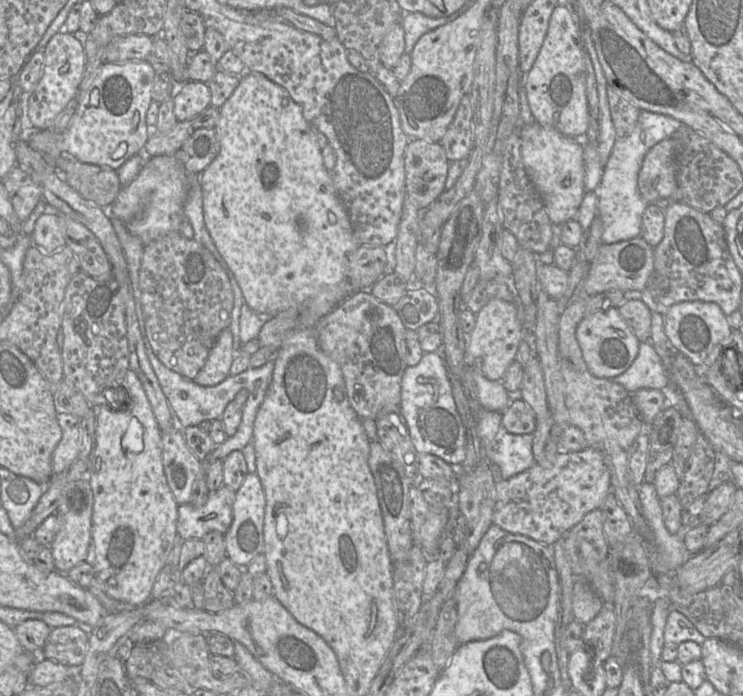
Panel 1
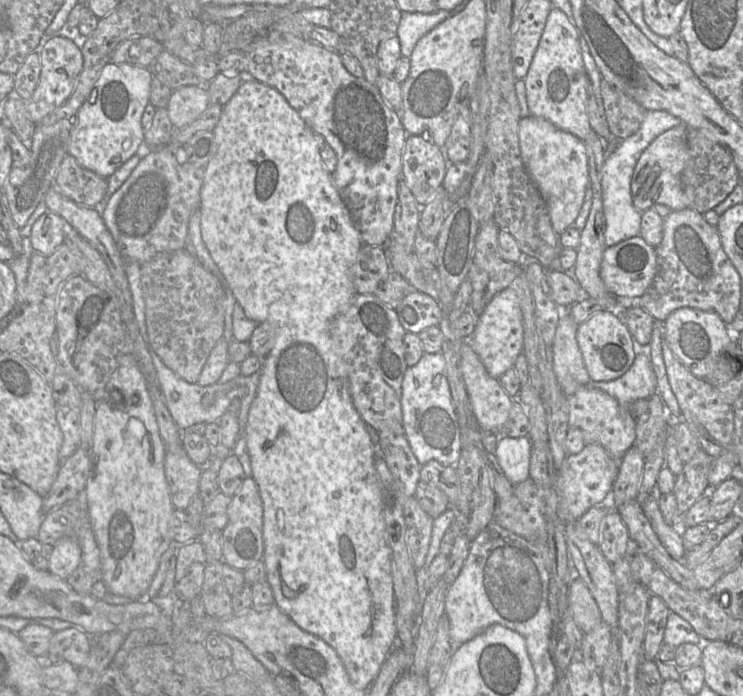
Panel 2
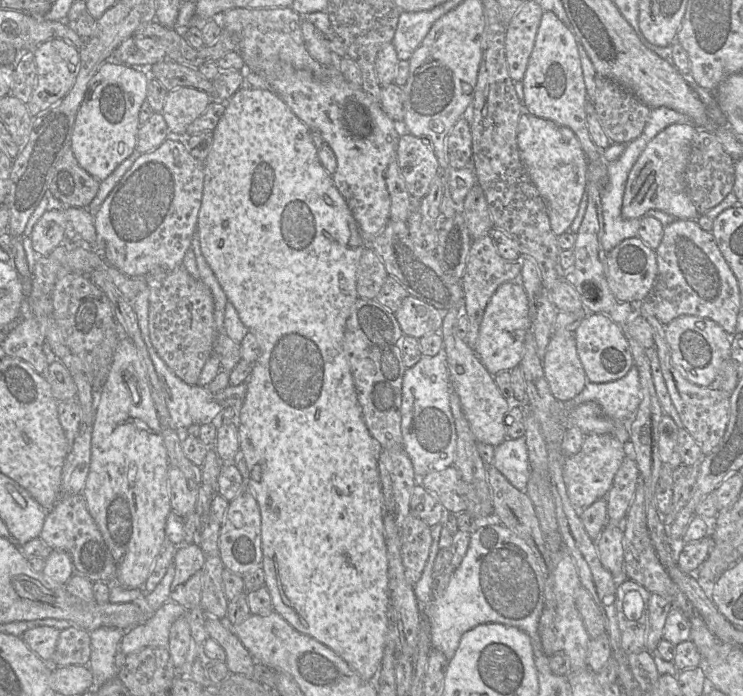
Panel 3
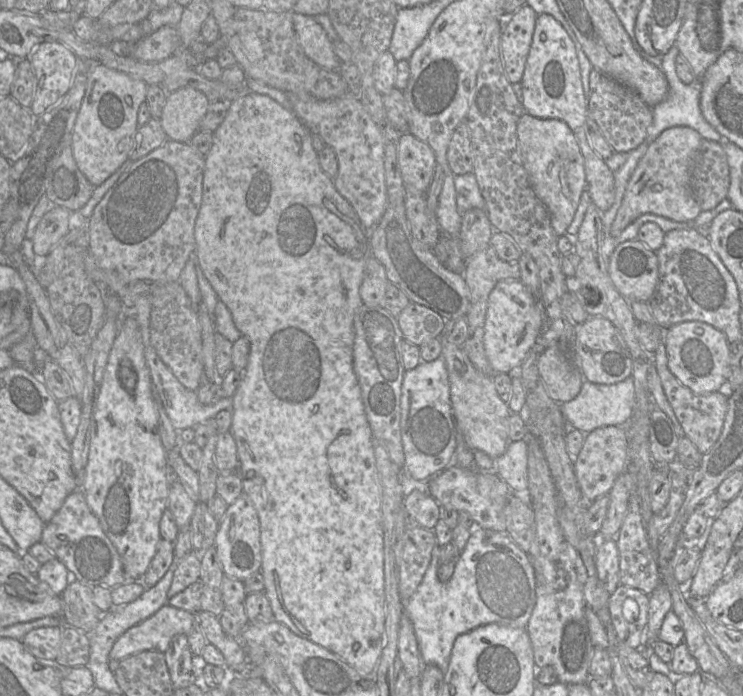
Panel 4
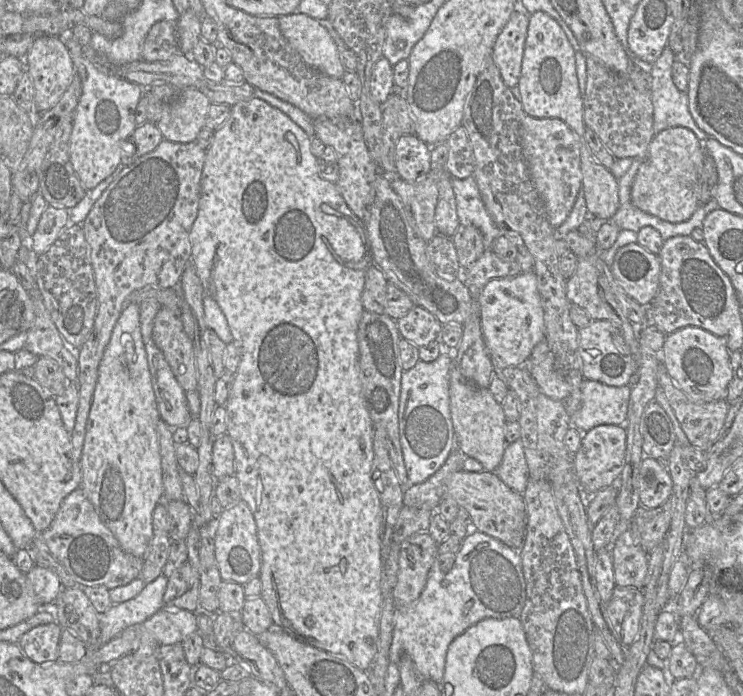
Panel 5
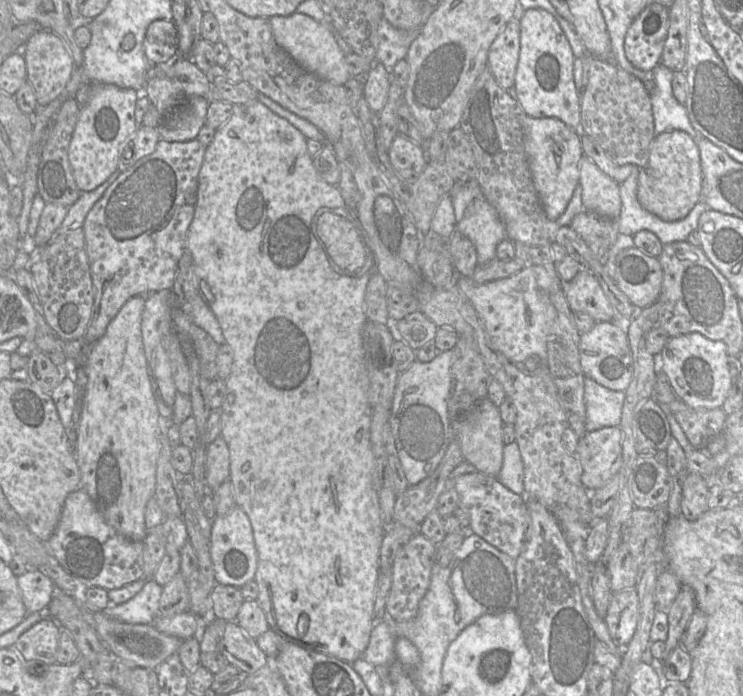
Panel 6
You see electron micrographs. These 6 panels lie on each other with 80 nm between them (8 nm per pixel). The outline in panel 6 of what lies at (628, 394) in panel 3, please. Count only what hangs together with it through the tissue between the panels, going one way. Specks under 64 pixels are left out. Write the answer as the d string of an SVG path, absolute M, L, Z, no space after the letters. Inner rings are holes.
M585 376L584 402L587 433L611 426L619 426L625 392L608 389Z

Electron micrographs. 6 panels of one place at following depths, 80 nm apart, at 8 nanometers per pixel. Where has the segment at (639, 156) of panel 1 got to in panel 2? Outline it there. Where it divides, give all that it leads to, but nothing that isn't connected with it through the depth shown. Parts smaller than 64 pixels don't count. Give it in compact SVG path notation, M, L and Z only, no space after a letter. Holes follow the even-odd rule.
M664 110L647 111L639 130L632 136L619 140L610 152L602 169L603 214L605 215L605 245L614 246L640 235L642 213L633 206L631 180L635 166L643 151L665 131L683 124L683 121Z

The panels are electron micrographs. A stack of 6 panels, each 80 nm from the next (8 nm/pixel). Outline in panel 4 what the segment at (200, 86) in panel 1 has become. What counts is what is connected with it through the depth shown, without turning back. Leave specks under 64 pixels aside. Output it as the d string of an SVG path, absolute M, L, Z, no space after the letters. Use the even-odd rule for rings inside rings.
M189 86L168 93L159 118L167 138L189 142L197 133L209 104L205 94Z

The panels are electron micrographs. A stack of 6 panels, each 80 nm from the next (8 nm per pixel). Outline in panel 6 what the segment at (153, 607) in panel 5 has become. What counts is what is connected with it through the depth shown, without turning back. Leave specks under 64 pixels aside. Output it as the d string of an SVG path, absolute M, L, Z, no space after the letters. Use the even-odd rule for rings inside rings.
M147 579L143 588L130 600L119 605L109 605L103 612L109 617L128 624L153 625L159 615L163 586Z

